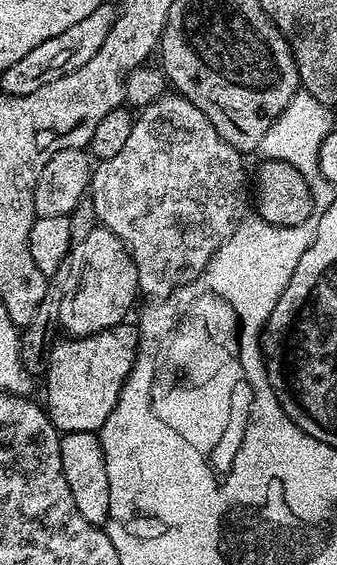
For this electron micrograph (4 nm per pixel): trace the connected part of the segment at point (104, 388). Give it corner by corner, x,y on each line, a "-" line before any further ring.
135,325
112,326
97,334
64,336
61,342
53,341
46,354
48,366
49,420
56,429
70,432
98,432
106,424
125,380
130,376
140,346
140,333

